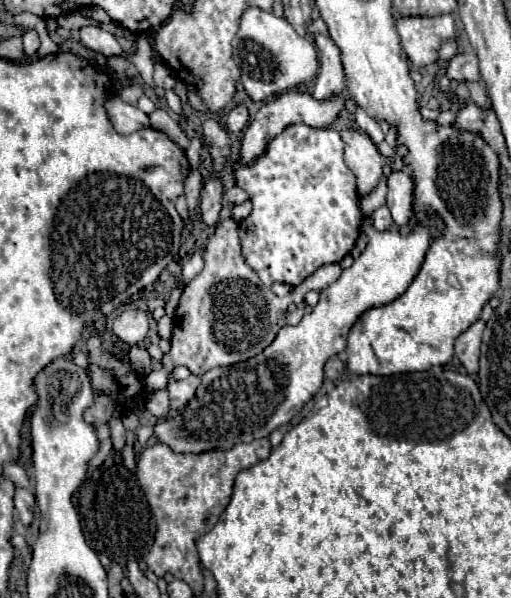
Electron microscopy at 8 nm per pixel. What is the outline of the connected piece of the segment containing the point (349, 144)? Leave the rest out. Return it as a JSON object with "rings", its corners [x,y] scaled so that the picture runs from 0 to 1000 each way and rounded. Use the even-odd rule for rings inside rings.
{"rings":[[[671,216],[667,232],[675,239],[675,273],[699,296],[699,319],[726,323],[750,293],[750,259],[703,216]]]}

